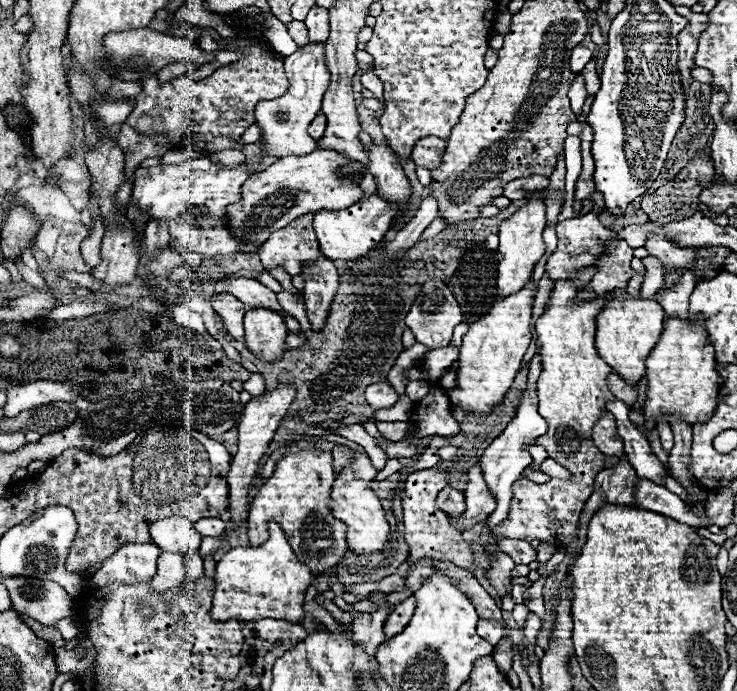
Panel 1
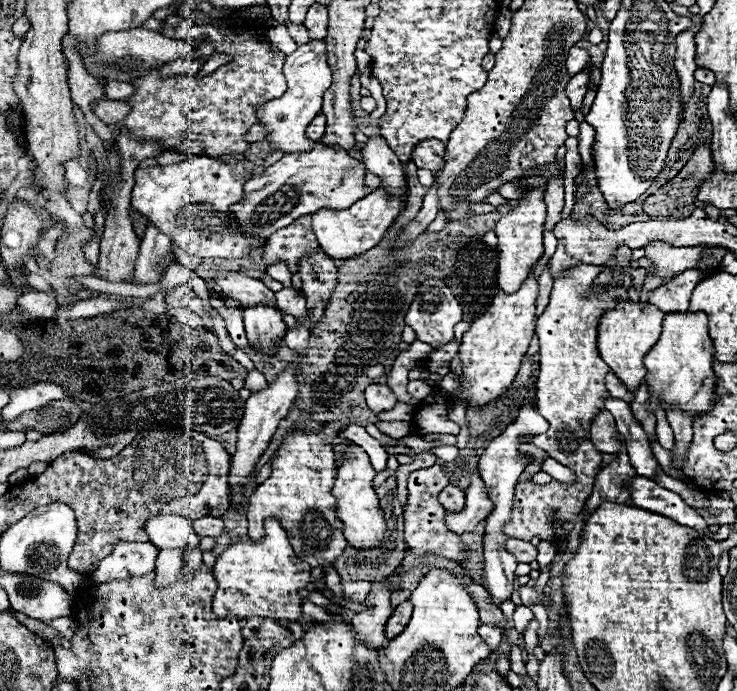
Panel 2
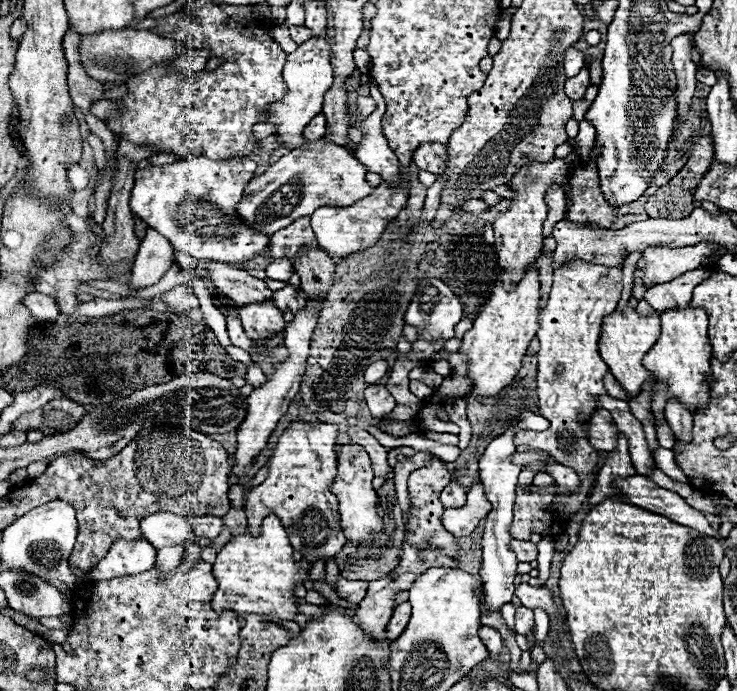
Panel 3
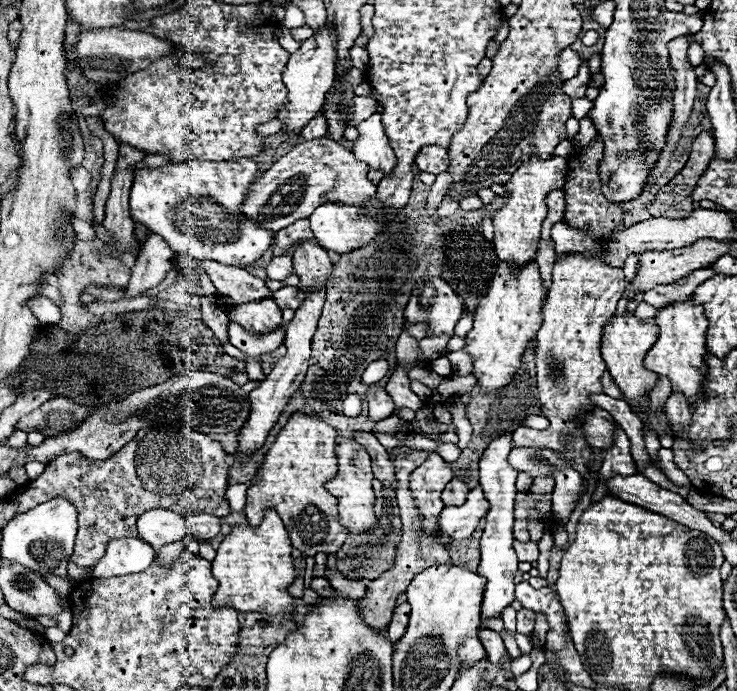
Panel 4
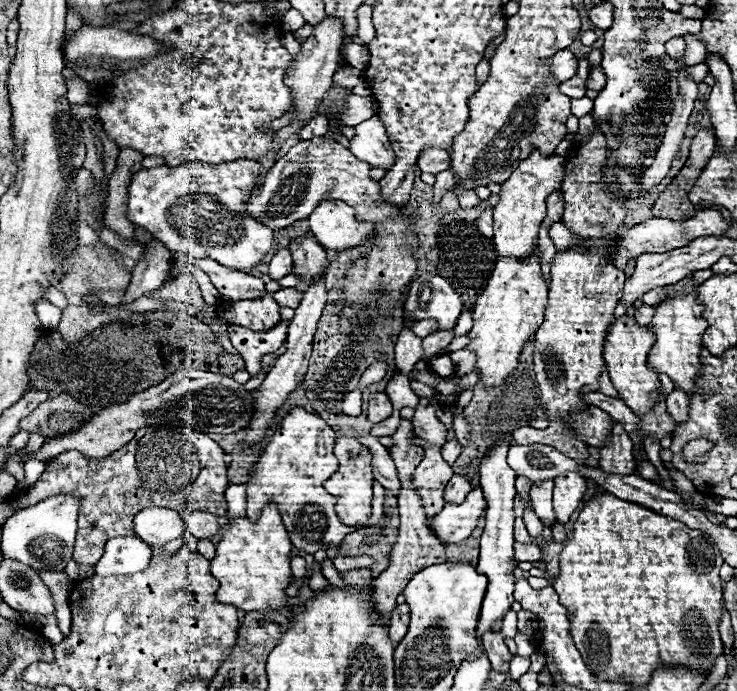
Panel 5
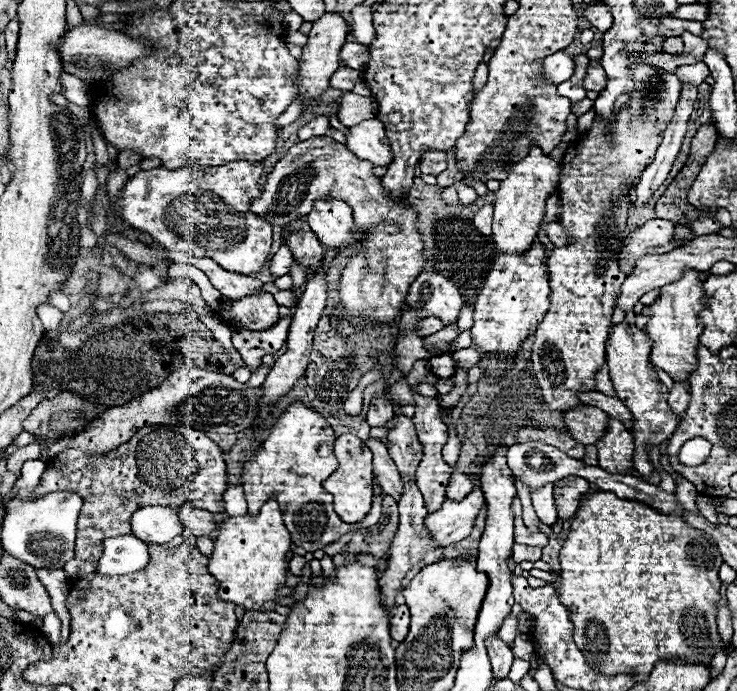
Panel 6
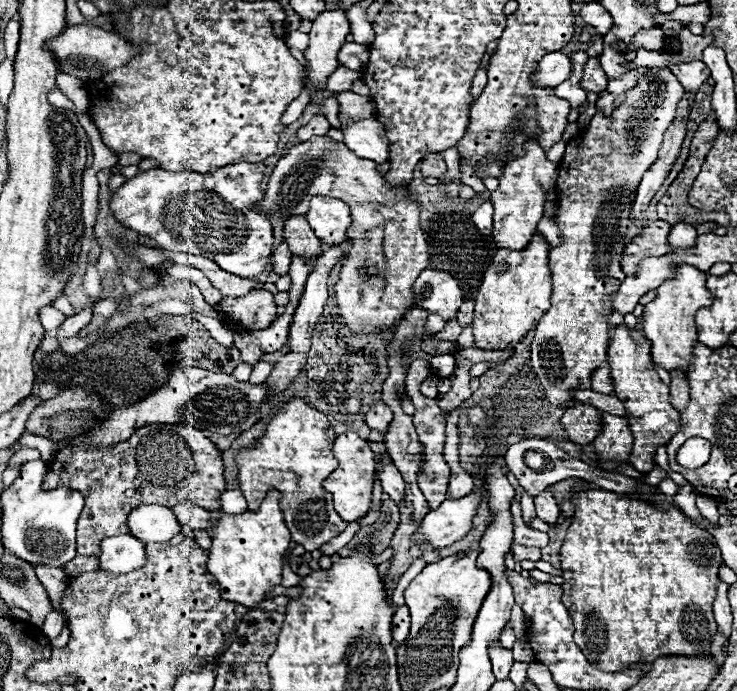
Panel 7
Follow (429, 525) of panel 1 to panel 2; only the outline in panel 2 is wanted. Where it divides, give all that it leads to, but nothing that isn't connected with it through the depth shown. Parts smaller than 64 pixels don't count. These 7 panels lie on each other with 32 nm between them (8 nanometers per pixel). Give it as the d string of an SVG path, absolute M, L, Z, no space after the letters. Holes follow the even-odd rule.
M434 464L432 468L416 470L408 478L408 498L406 498L406 508L404 508L404 524L406 524L406 544L410 546L414 556L424 556L424 554L434 554L440 558L454 560L456 564L464 564L468 558L468 548L460 542L460 536L452 530L446 528L446 512L438 504L438 492L450 484L446 472L442 470L440 464Z

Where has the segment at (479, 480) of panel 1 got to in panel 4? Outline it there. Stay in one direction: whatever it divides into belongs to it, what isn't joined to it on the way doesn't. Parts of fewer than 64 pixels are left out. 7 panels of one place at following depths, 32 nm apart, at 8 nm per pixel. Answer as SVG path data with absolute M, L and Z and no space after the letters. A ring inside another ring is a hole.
M478 484L468 492L468 500L462 506L446 506L442 510L438 518L440 530L452 540L468 538L476 530L480 518L484 518L488 510L490 510L490 504L484 498L482 486Z

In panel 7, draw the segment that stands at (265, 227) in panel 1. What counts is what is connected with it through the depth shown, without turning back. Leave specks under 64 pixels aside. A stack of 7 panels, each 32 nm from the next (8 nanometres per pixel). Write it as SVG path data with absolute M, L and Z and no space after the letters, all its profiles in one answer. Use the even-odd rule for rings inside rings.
M314 136L314 138L306 140L306 142L300 142L300 144L292 146L292 148L288 150L288 154L286 154L284 158L280 158L280 162L274 166L274 172L270 174L270 180L268 180L268 186L266 186L266 194L264 194L264 198L254 206L254 210L256 210L256 212L264 212L270 220L276 218L276 220L284 222L284 220L288 220L288 218L292 218L292 216L304 216L304 214L308 212L310 200L312 200L314 196L338 198L338 200L344 200L344 202L352 208L352 238L348 240L348 246L346 246L350 252L348 252L348 256L346 256L346 262L344 262L344 266L342 266L340 278L338 278L338 282L336 282L336 302L338 302L338 306L340 306L342 322L346 322L346 326L352 328L354 334L372 334L372 332L378 332L378 330L386 330L386 328L396 326L396 324L402 320L404 312L412 308L412 296L414 296L414 294L412 294L412 284L414 284L414 280L420 276L420 272L426 268L426 262L428 262L426 240L424 240L424 234L422 234L422 230L420 230L420 208L418 208L416 200L410 196L410 192L408 192L406 188L398 188L398 190L390 188L390 186L384 182L384 178L382 178L380 174L376 174L376 164L374 164L372 160L362 160L362 158L354 156L354 152L350 152L342 142L336 142L336 140L328 138L328 136Z

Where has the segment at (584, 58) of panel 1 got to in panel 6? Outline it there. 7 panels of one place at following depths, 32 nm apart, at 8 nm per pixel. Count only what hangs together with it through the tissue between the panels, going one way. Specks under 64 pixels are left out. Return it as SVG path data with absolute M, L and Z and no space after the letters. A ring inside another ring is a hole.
M560 50L544 60L544 78L552 84L560 84L574 74L574 58L566 50Z

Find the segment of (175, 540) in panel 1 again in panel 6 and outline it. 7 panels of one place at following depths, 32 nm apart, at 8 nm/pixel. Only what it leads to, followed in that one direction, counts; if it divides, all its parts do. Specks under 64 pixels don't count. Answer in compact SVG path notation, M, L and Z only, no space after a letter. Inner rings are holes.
M144 506L132 514L130 524L134 536L146 544L166 544L184 532L178 512L166 506Z

